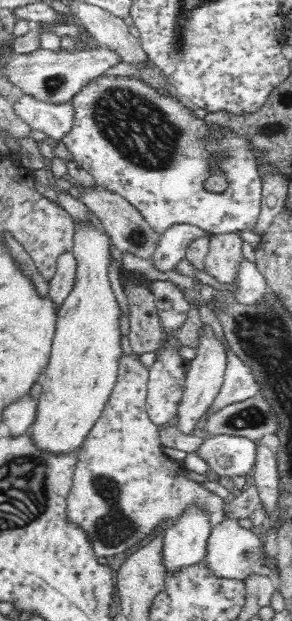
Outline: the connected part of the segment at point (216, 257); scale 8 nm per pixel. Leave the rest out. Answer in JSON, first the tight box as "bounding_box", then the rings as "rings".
{"bounding_box":[205,232,243,283],"rings":[[[239,232],[210,236],[209,252],[205,258],[206,273],[215,282],[229,283],[236,275],[237,263],[243,259],[243,240]]]}

